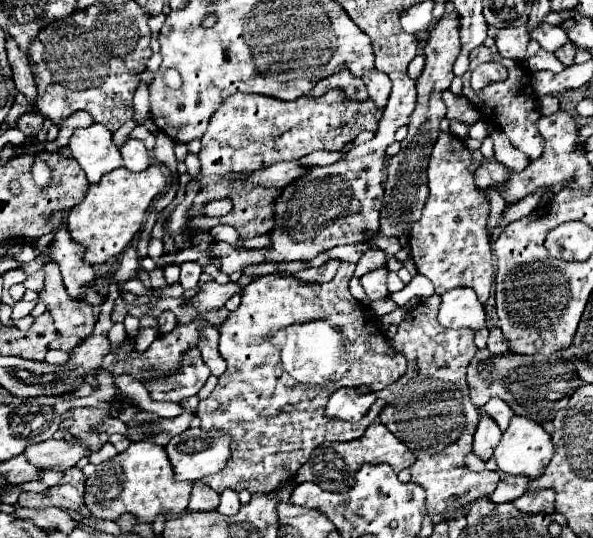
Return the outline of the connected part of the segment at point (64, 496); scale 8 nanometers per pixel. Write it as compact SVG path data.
M72 467L64 471L64 477L60 485L48 489L46 493L20 493L18 505L28 507L28 509L46 509L46 507L58 507L58 509L68 509L76 511L82 517L90 517L90 511L84 505L84 473L78 467Z

